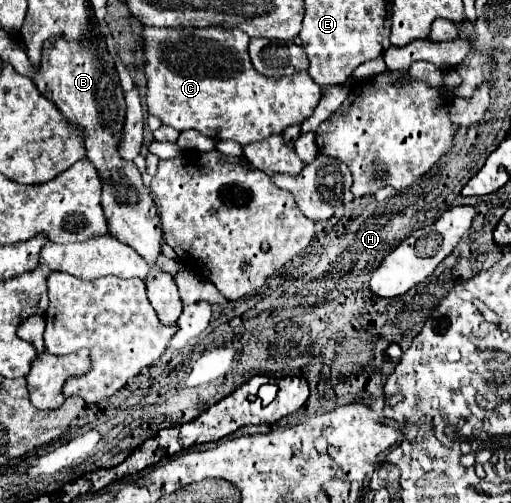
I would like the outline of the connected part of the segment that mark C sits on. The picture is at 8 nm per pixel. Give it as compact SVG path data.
M144 28L146 42L146 106L148 114L162 120L162 124L176 130L198 130L214 140L234 140L242 146L260 142L272 134L284 132L288 126L302 124L318 106L322 94L320 86L306 72L296 72L284 78L266 78L258 74L248 56L248 36L242 30L212 28Z

